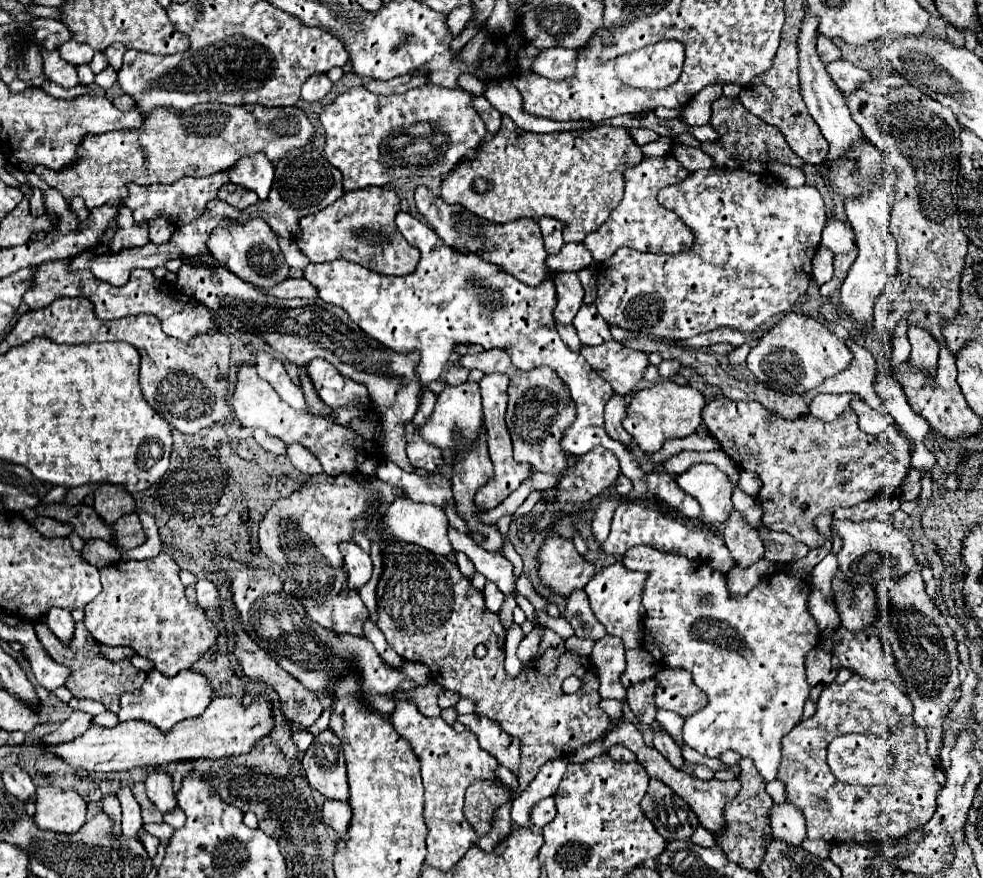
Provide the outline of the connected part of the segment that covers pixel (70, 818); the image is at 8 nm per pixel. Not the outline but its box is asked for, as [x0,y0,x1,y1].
[35,787,87,833]

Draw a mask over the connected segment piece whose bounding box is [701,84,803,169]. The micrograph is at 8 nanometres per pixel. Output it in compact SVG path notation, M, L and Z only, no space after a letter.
M727 84L723 86L723 96L713 103L713 115L711 115L711 125L719 131L721 139L717 143L701 143L701 149L711 155L717 163L717 167L727 167L727 169L739 169L747 159L757 159L761 163L767 163L769 159L775 159L779 163L787 163L793 167L801 167L801 159L793 155L789 143L783 139L781 131L777 127L757 119L755 115L749 115L741 101L737 99L742 87L737 84Z

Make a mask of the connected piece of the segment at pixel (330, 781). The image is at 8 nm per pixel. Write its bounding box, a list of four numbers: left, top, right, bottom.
[303,731,349,799]

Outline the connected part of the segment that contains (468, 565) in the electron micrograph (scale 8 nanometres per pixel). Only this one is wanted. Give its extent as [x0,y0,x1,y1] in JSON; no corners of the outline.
[455,551,477,581]

